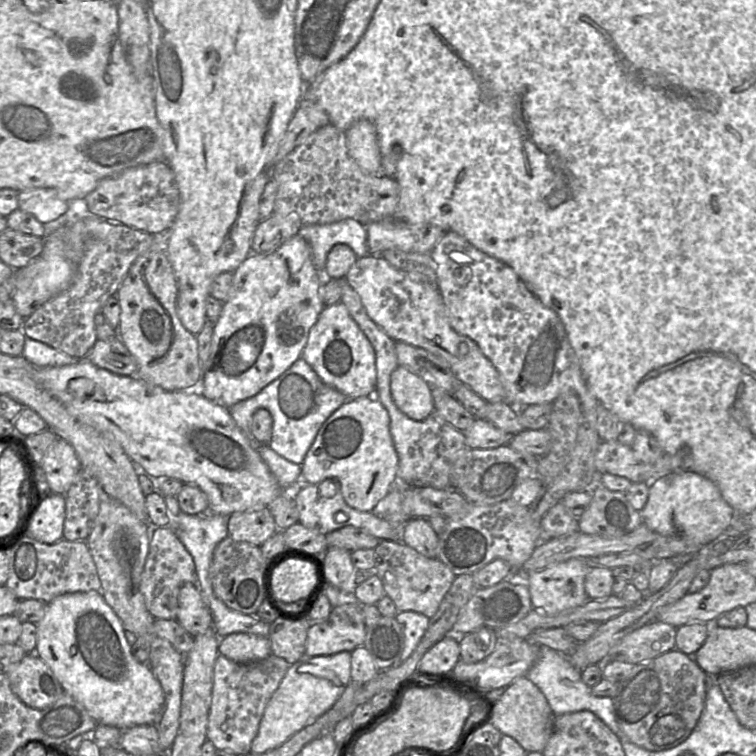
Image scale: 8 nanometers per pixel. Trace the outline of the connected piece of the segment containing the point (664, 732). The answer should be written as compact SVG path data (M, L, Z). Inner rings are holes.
M678 649L637 664L624 681L617 682L618 693L612 698L620 729L632 743L646 750L662 751L679 745L702 714L709 677L693 656Z

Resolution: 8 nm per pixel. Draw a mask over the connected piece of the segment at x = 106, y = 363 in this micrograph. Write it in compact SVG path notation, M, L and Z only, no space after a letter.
M119 336L108 341L97 339L85 358L95 366L111 373L121 376L137 376L137 362Z

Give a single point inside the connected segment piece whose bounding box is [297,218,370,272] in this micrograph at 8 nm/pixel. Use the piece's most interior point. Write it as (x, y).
(321, 237)

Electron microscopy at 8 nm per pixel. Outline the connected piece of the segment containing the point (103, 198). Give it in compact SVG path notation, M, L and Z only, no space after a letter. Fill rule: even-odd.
M156 161L103 178L84 198L89 215L99 216L149 234L166 234L179 210L180 195L174 172L166 161Z

